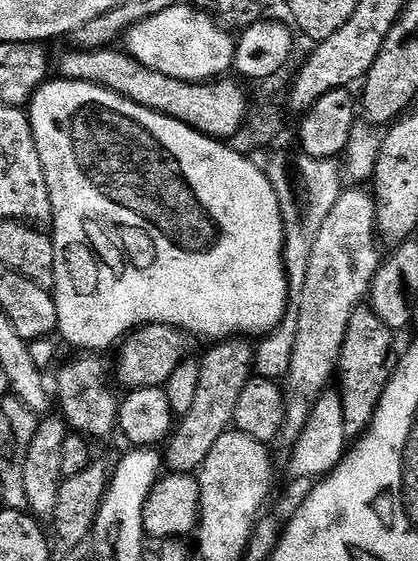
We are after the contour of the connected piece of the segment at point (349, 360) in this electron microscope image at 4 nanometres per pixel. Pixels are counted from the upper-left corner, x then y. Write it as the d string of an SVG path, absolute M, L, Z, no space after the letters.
M371 311L365 313L366 315L356 313L351 319L338 362L338 379L340 377L345 389L341 394L344 419L354 427L366 427L375 413L380 394L383 393L390 376L388 361L396 337L395 332L376 314Z

